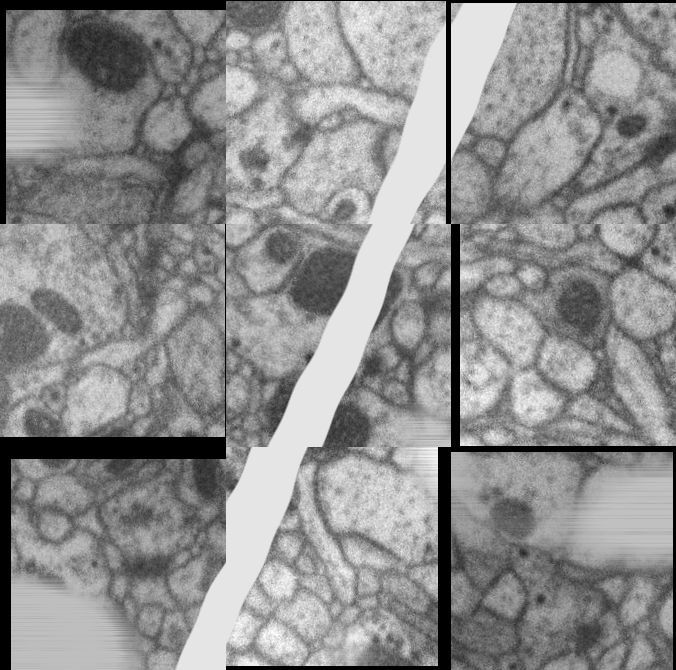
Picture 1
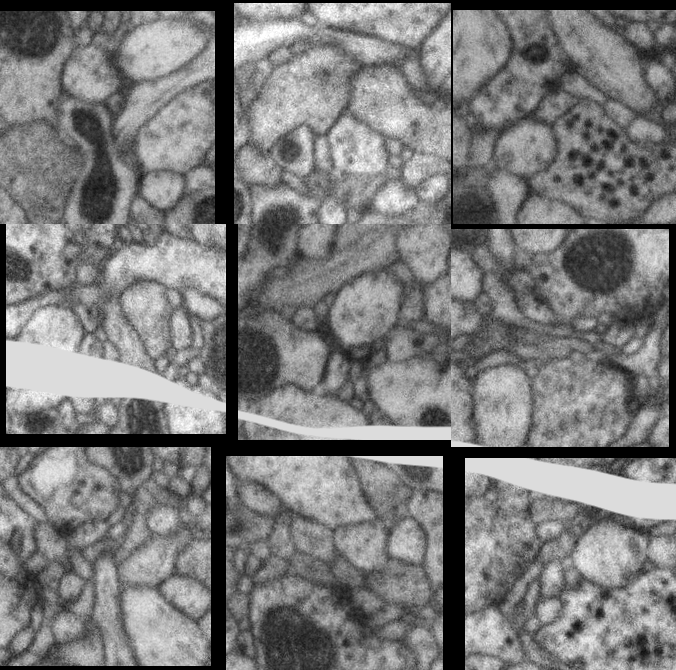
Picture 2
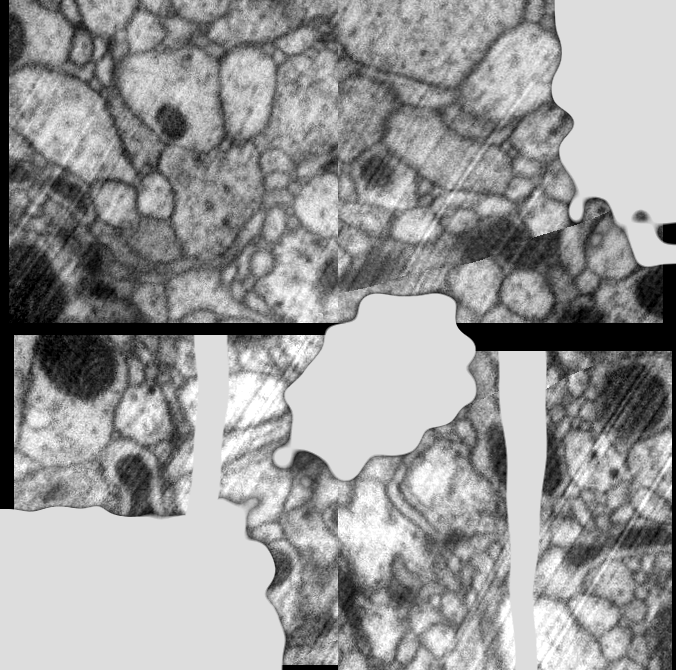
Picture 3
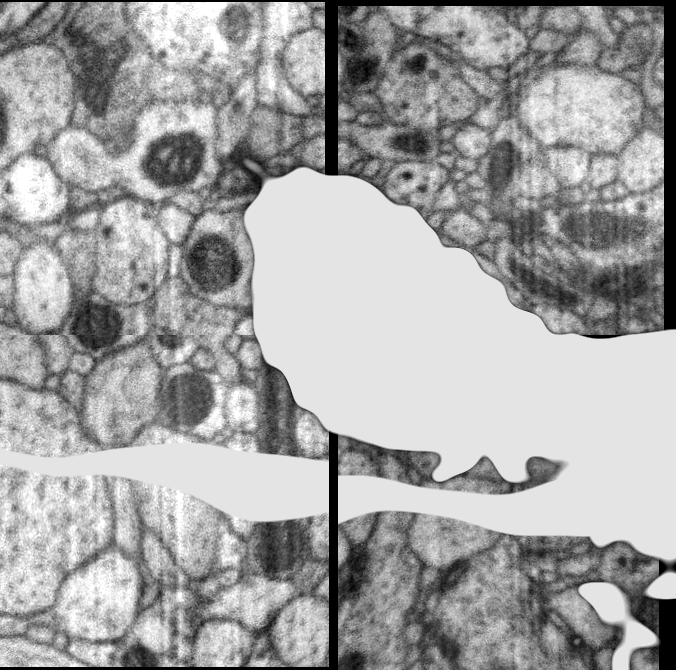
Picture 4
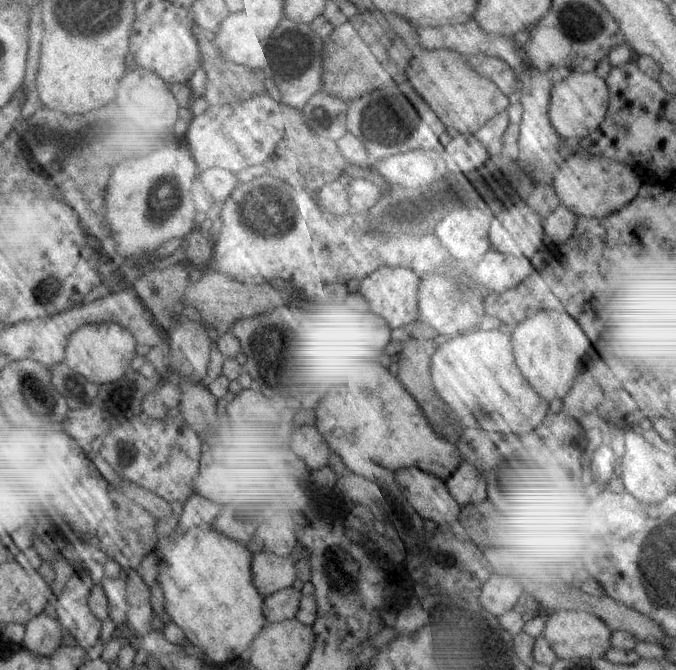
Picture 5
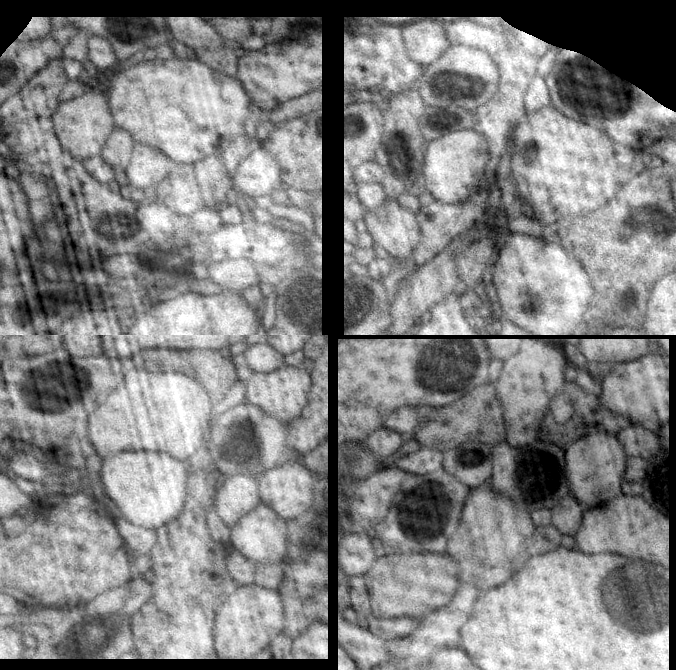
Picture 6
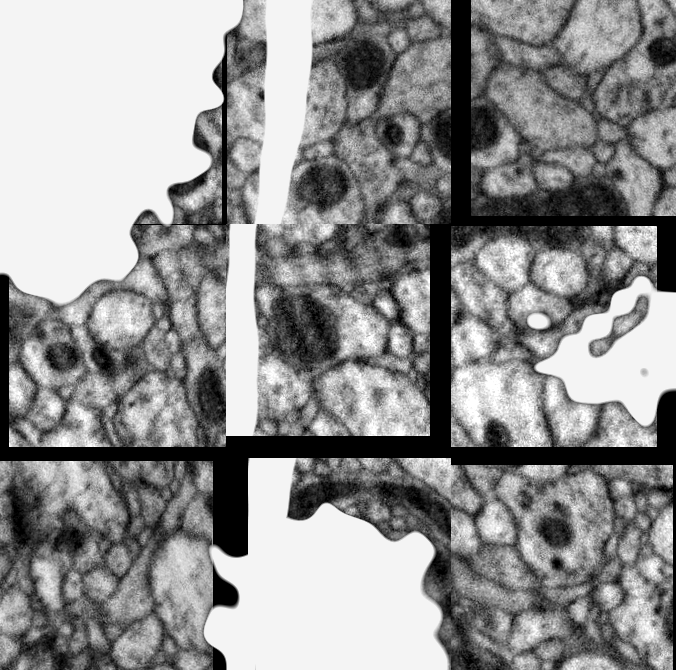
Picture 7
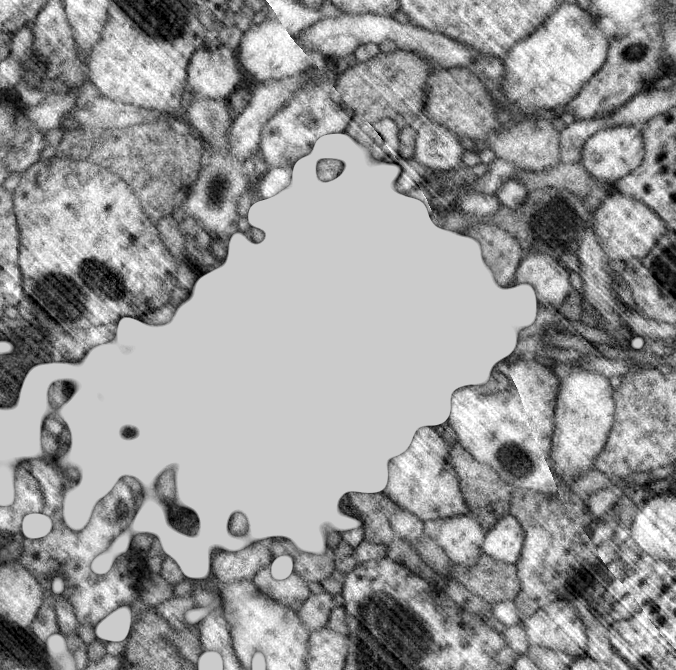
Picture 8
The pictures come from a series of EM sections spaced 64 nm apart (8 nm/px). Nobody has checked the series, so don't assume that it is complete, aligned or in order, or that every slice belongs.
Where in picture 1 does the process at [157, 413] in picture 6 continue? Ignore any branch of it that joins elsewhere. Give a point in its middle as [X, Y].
[526, 492]

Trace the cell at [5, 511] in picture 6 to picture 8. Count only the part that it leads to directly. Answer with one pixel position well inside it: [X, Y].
[666, 526]

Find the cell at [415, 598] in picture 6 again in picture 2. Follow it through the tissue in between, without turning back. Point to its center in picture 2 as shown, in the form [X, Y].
[380, 96]

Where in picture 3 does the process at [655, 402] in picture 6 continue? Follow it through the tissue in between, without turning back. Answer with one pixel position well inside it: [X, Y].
[142, 415]

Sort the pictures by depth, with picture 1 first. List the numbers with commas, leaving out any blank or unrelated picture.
1, 8, 2, 3, 7, 4, 5, 6

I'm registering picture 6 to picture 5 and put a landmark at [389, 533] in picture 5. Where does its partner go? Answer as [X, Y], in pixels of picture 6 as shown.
[109, 285]

